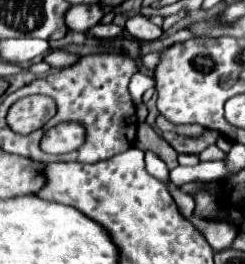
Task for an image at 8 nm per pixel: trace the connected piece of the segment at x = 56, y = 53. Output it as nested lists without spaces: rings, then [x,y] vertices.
[[[53,50],[53,52],[49,52],[43,60],[45,60],[51,68],[65,68],[65,66],[71,66],[71,64],[77,60],[77,56],[65,54],[65,52],[61,52],[61,50]]]

